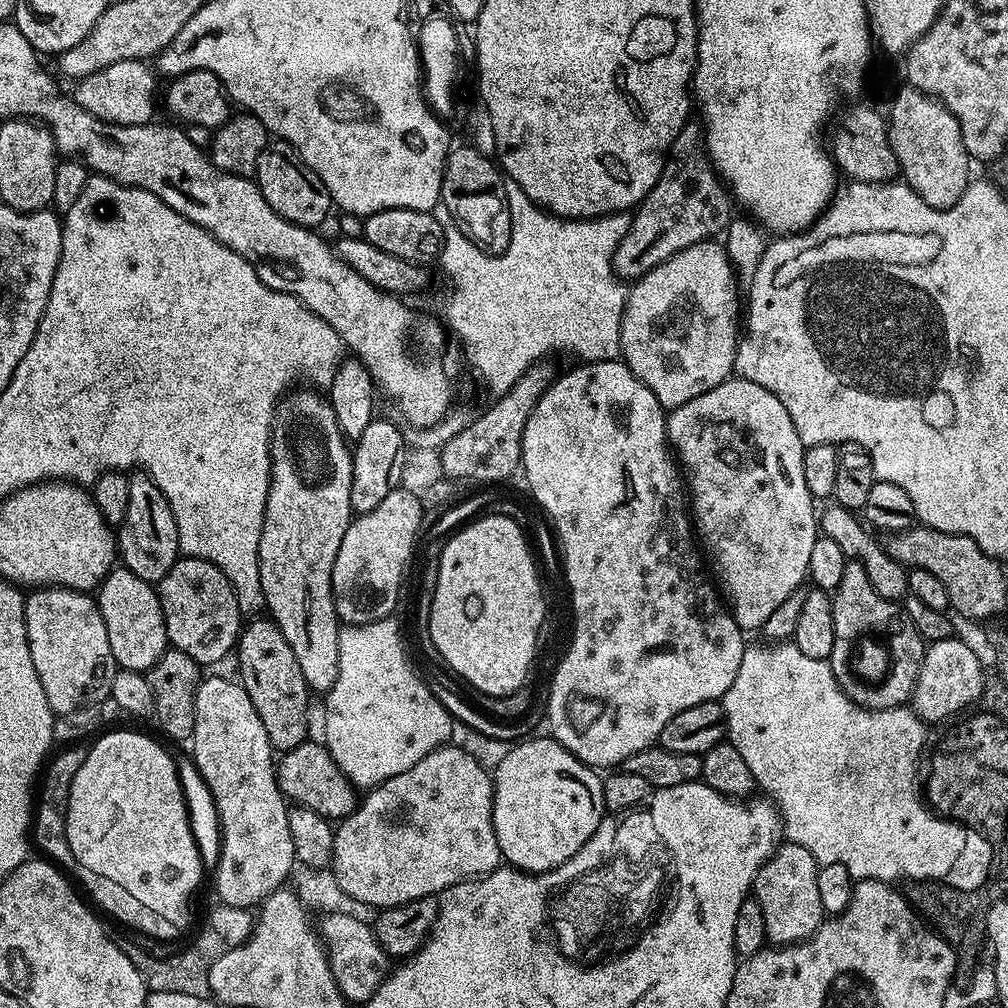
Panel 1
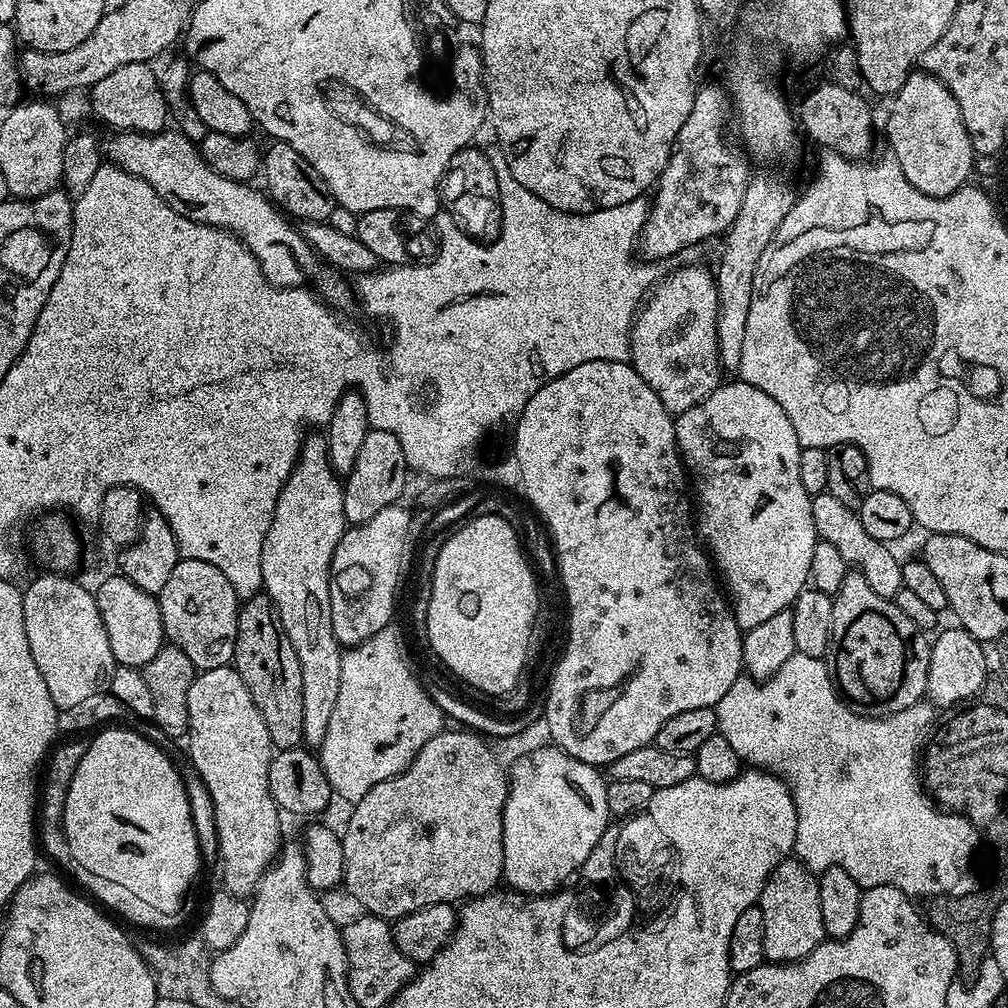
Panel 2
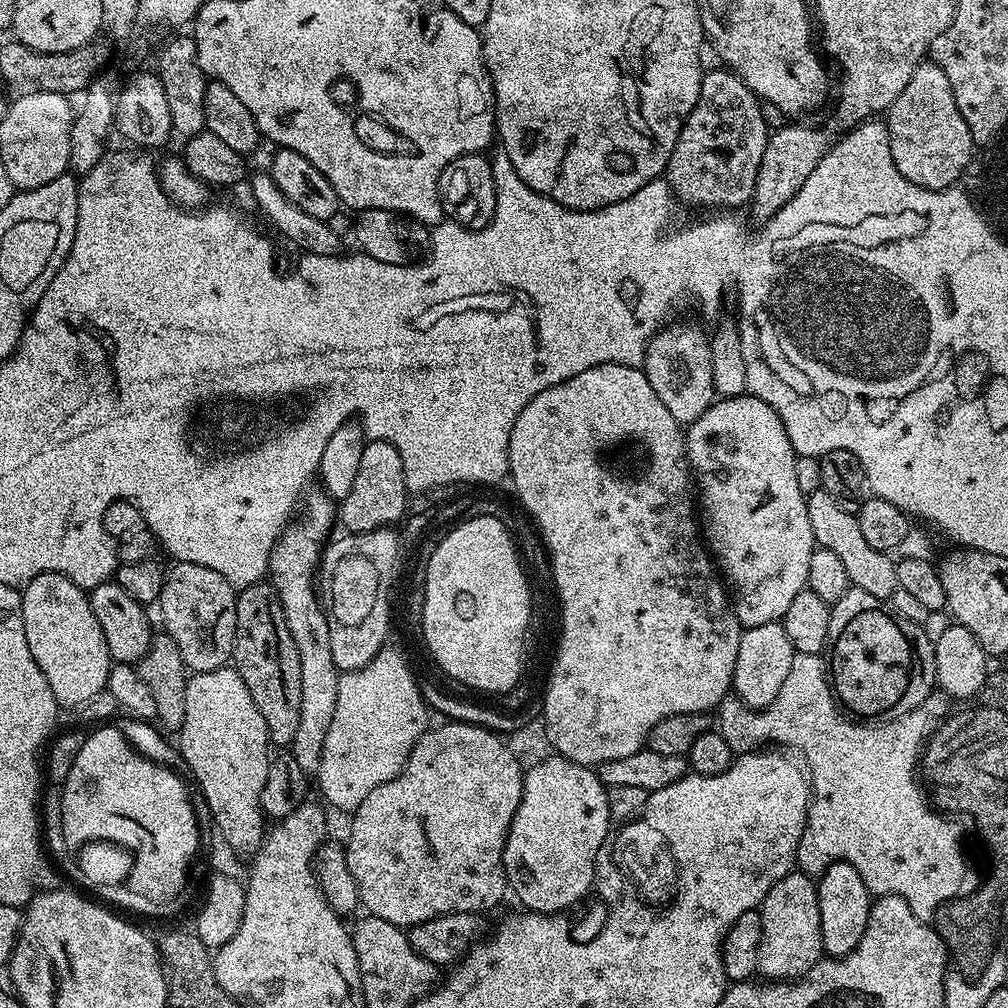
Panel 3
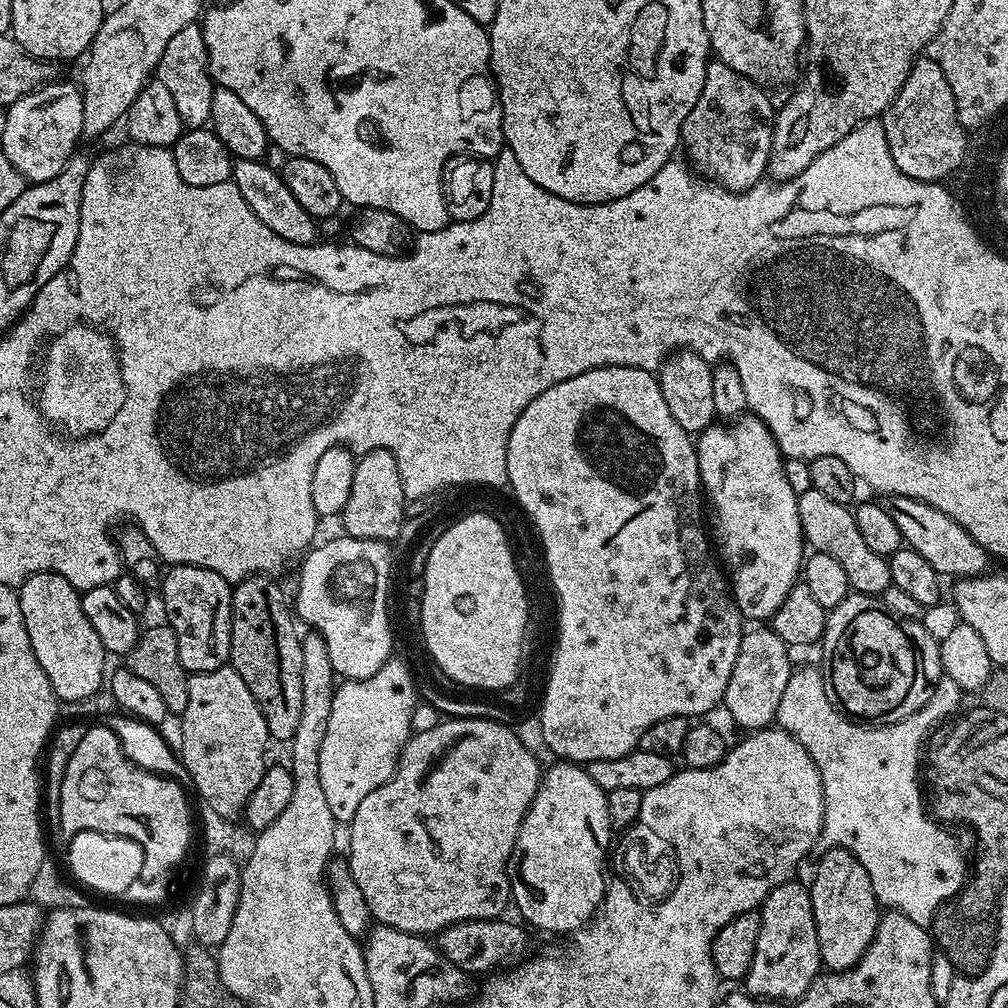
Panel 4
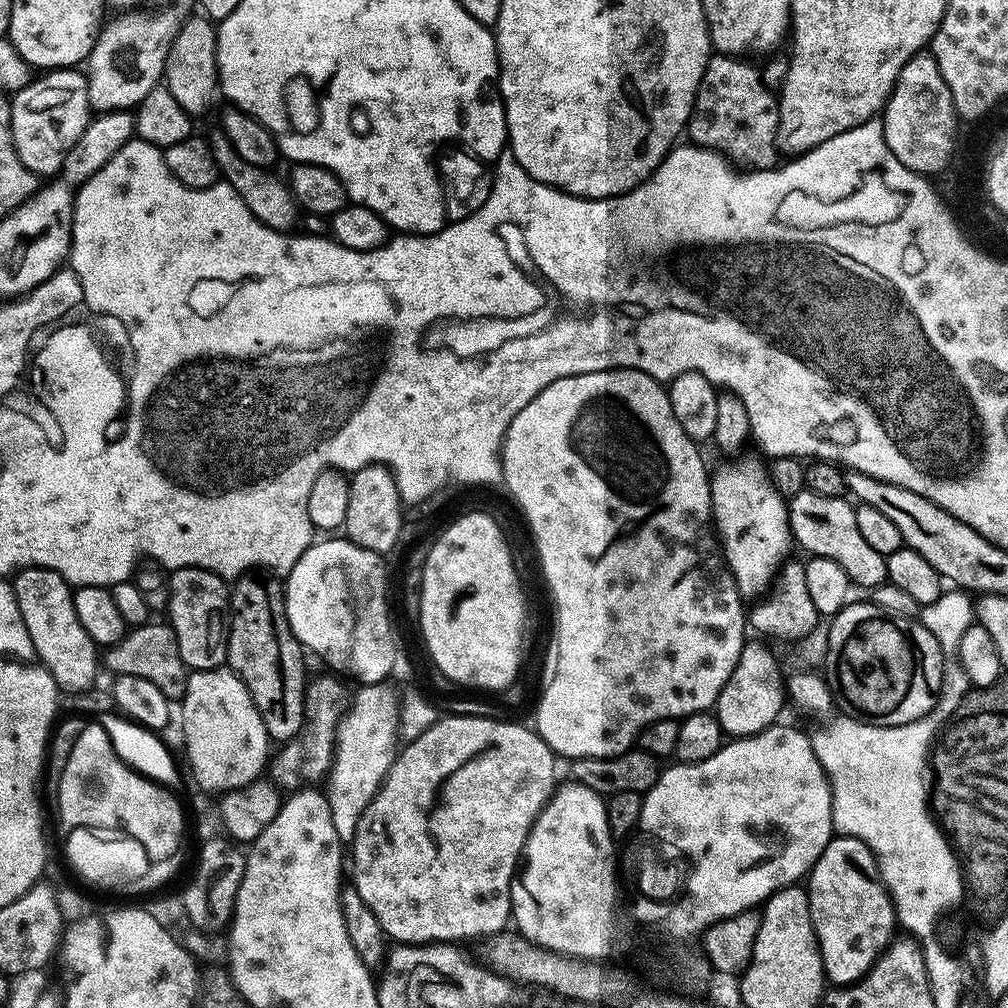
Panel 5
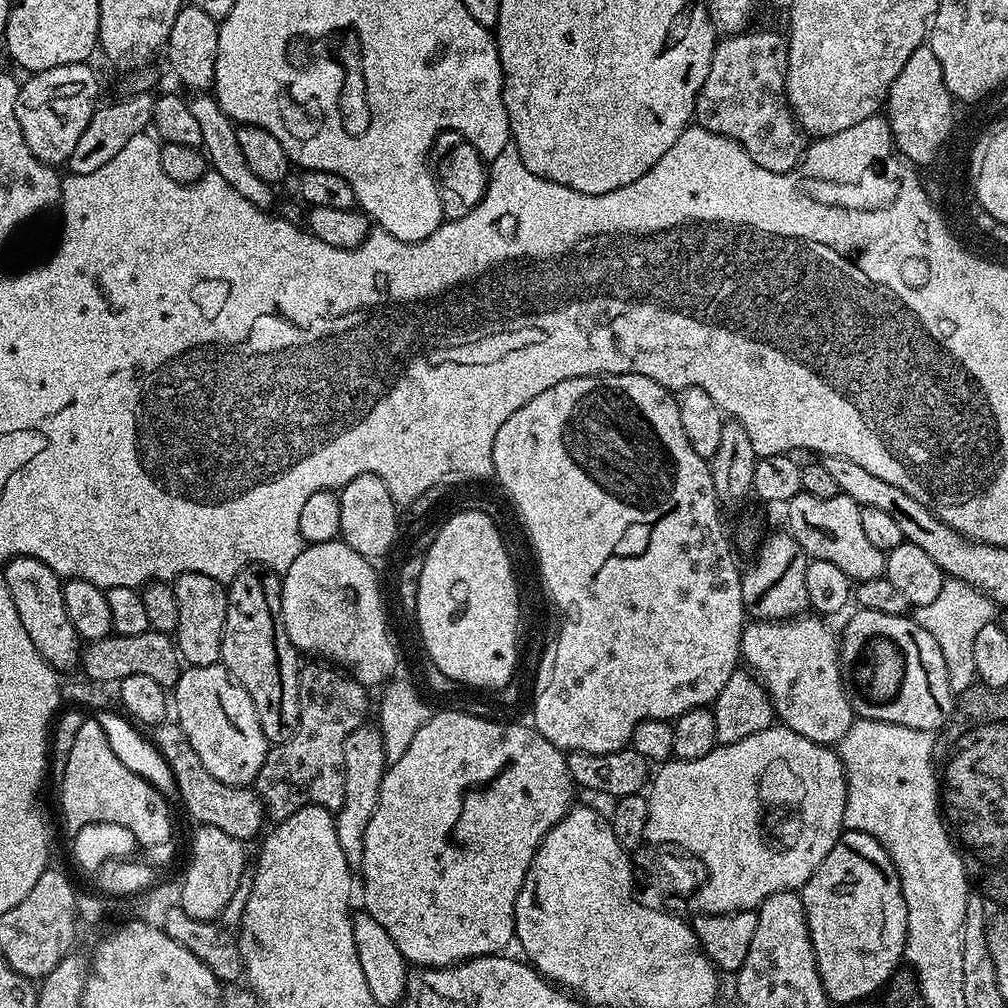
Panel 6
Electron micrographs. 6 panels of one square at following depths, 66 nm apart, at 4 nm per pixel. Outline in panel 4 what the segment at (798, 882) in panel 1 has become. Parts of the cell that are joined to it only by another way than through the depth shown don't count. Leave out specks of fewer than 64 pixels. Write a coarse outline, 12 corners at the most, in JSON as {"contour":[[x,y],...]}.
{"contour":[[790,879],[758,911],[742,984],[791,1002],[821,975],[812,893]]}

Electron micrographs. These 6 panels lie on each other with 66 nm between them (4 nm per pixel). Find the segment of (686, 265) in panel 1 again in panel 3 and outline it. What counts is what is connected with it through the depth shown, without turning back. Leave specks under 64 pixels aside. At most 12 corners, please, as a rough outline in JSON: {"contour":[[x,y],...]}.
{"contour":[[669,323],[642,370],[680,425],[717,399],[710,340]]}

